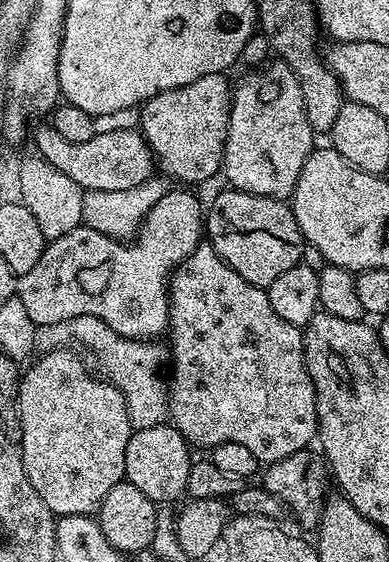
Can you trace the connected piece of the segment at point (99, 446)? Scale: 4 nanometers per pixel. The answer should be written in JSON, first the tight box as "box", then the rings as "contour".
{"box":[18,346,134,518],"contour":[[[64,346],[57,347],[43,353],[39,357],[41,360],[33,359],[27,365],[29,368],[20,378],[18,405],[18,447],[26,478],[30,478],[30,486],[38,490],[38,498],[46,502],[52,515],[57,518],[92,516],[99,509],[102,498],[106,498],[110,489],[124,479],[126,442],[130,442],[134,431],[128,420],[126,398],[122,398],[120,391],[109,380],[95,375],[92,377],[87,366],[66,349]]]}

